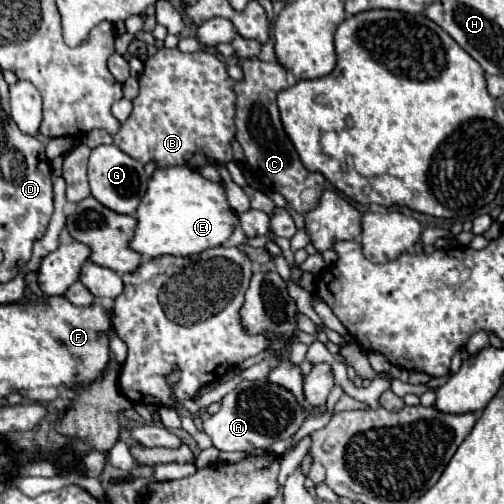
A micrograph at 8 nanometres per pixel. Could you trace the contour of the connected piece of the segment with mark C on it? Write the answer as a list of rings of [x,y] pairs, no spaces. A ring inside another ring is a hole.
[[[249,58],[243,62],[243,82],[235,84],[237,92],[237,114],[235,114],[235,140],[241,144],[251,174],[271,192],[279,192],[287,204],[297,212],[309,212],[311,206],[301,202],[301,192],[309,186],[313,186],[311,172],[305,170],[301,164],[295,146],[291,144],[289,136],[283,130],[283,124],[279,120],[277,110],[277,92],[285,90],[287,84],[287,72],[279,62],[263,62],[259,58]]]

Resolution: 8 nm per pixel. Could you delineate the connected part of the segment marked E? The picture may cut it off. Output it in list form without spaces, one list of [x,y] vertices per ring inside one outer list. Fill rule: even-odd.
[[[171,166],[171,168],[161,168],[155,170],[153,178],[149,180],[149,188],[145,198],[141,198],[141,204],[135,212],[137,216],[137,230],[135,230],[135,238],[131,242],[131,248],[143,256],[193,256],[199,254],[207,248],[215,248],[221,246],[223,242],[227,242],[227,238],[233,234],[233,228],[239,224],[237,214],[231,210],[227,198],[225,198],[225,188],[219,182],[211,182],[207,178],[203,178],[199,172],[187,168],[187,166]]]

